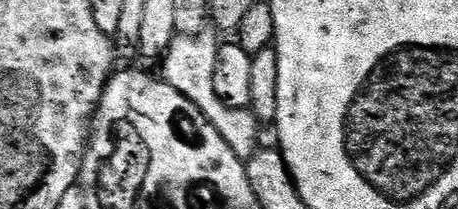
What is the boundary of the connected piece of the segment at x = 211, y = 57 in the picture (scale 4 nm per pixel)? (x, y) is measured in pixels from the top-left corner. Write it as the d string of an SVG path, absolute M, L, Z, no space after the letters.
M176 45L169 47L167 55L163 56L164 82L178 89L178 93L185 95L194 105L198 105L198 109L208 118L210 125L214 125L214 129L222 133L222 137L230 145L230 149L234 149L237 157L247 161L261 146L262 124L248 107L230 107L218 97L214 89L214 69L218 61L218 50L179 51L178 48Z

